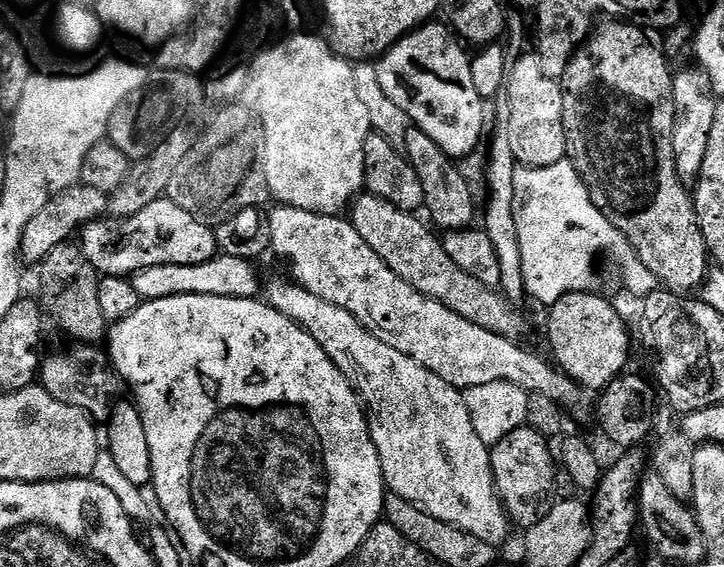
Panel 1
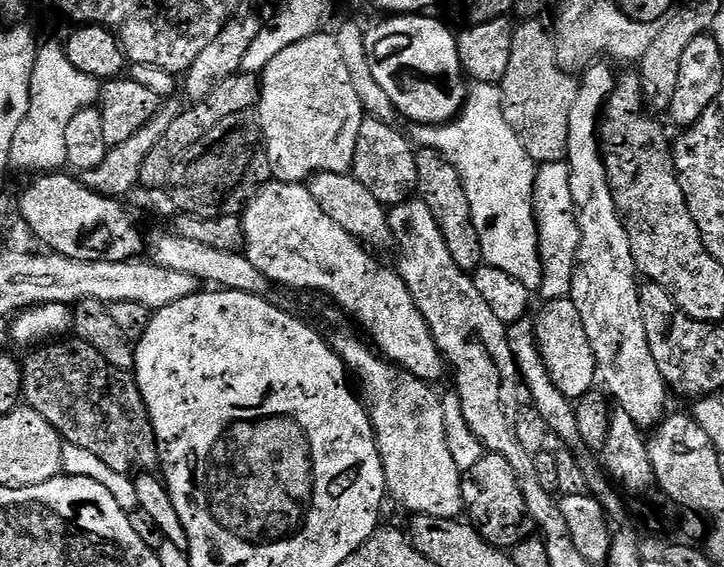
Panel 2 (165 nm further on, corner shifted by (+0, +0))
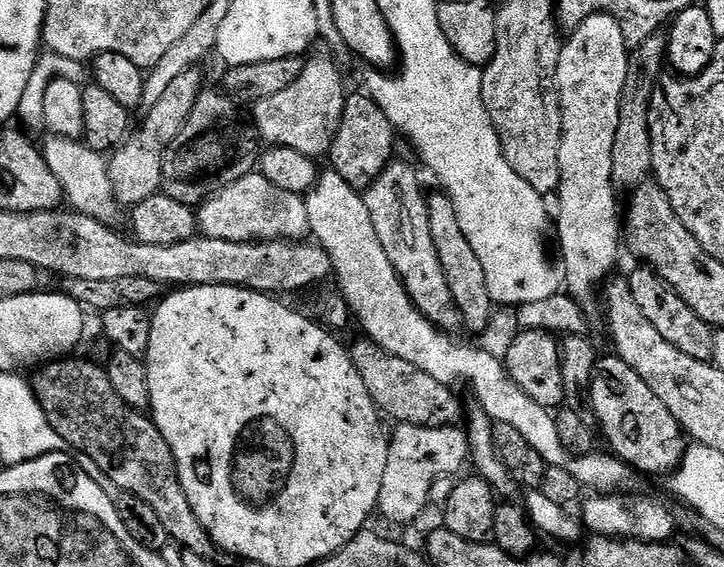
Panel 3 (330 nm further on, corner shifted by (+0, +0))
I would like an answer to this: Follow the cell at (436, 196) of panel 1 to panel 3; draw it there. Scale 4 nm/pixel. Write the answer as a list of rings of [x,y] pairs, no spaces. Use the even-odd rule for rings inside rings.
[[[437,192],[434,196],[429,195],[427,201],[431,238],[434,240],[438,260],[442,263],[446,282],[450,285],[452,301],[460,312],[463,327],[465,329],[468,327],[472,332],[484,332],[488,328],[488,323],[492,320],[494,303],[486,282],[486,274],[483,273],[482,262],[476,257],[474,250],[470,247],[470,242],[467,241],[462,232],[454,211],[454,204],[450,202],[448,196]]]

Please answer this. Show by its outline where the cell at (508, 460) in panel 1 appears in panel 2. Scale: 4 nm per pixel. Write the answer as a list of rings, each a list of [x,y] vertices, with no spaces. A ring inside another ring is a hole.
[[[486,454],[478,462],[478,466],[463,473],[460,485],[464,512],[483,540],[496,548],[510,550],[519,541],[527,540],[533,535],[534,525],[528,519],[526,498],[522,498],[520,483],[514,474],[514,466],[510,466],[506,458]]]

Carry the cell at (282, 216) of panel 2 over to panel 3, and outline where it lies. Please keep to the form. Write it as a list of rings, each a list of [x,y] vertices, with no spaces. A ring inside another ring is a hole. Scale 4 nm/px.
[[[259,171],[250,173],[246,178],[238,178],[238,182],[212,195],[198,208],[199,231],[205,236],[226,242],[303,241],[309,235],[309,226],[304,196],[274,186],[274,182],[261,176]]]

